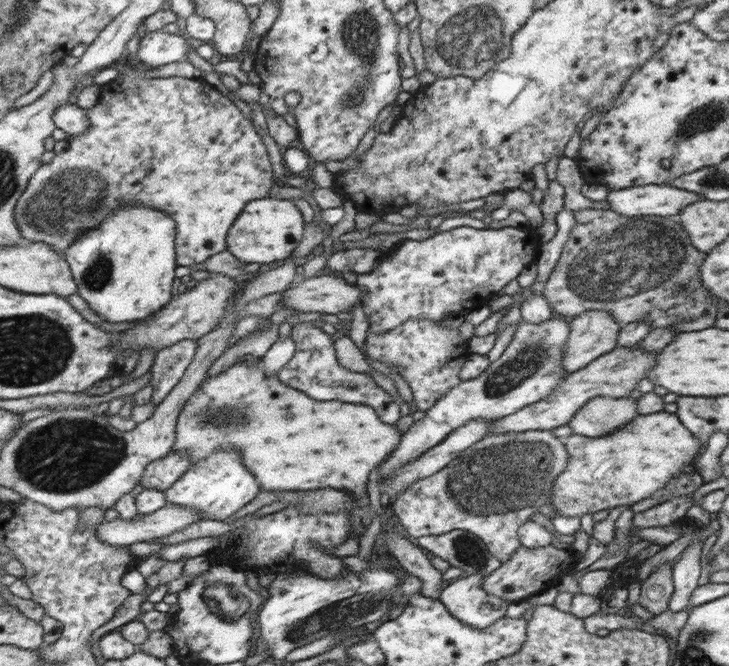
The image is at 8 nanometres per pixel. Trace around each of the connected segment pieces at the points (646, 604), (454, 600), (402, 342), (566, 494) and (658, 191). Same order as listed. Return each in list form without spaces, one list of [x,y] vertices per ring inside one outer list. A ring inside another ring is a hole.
[[[665,562],[659,564],[645,578],[640,581],[639,602],[637,604],[649,611],[653,616],[665,611],[665,606],[671,599],[672,570],[665,570]]]
[[[482,573],[464,577],[459,576],[450,586],[441,589],[438,600],[448,613],[453,615],[453,618],[476,629],[486,629],[487,626],[493,625],[501,618],[505,618],[505,614],[509,614],[510,603],[485,592],[481,586],[483,578]]]
[[[411,319],[396,326],[385,334],[367,331],[365,334],[365,354],[371,360],[383,362],[400,370],[407,381],[418,410],[429,410],[449,390],[459,385],[459,374],[467,360],[465,340],[457,330],[441,327],[437,321],[429,319]]]
[[[663,411],[653,414],[639,415],[617,430],[589,438],[585,435],[571,433],[565,439],[569,468],[562,470],[554,480],[553,494],[548,504],[557,510],[557,516],[580,517],[585,512],[597,512],[605,508],[624,508],[639,502],[643,498],[655,496],[668,482],[678,478],[686,466],[694,468],[694,458],[702,450],[700,440],[691,432],[685,430],[677,414]]]
[[[643,185],[609,190],[604,201],[617,214],[677,218],[681,208],[701,201],[701,196],[671,185]]]

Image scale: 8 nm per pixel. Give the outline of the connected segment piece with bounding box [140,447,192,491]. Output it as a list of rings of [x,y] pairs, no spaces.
[[[177,447],[165,458],[148,466],[141,479],[140,488],[166,491],[188,471],[191,459]]]

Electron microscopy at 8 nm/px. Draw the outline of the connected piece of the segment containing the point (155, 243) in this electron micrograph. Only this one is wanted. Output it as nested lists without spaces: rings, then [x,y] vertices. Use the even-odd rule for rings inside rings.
[[[133,204],[115,210],[99,228],[77,238],[65,257],[80,286],[78,293],[99,316],[105,321],[135,325],[152,312],[161,312],[174,296],[178,266],[175,238],[177,224],[171,216],[143,204]]]

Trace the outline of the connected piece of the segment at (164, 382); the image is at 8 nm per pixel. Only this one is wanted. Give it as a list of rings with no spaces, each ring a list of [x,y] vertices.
[[[181,340],[177,344],[166,346],[159,352],[152,367],[153,388],[150,405],[159,406],[160,402],[169,396],[169,393],[181,382],[183,375],[194,361],[200,342],[198,340]]]

